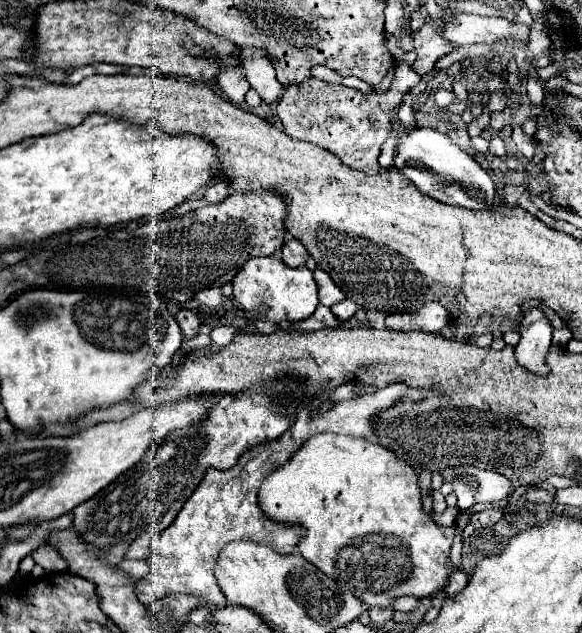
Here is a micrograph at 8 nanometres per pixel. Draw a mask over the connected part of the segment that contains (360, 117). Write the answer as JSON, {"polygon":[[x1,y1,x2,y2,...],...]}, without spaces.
{"polygon":[[394,59,394,79,384,93,362,95,360,91,338,83,306,79,298,85,290,85,284,91,276,107,276,115,284,125,286,135,300,141,310,141,334,153,344,165,352,169,364,173,378,173,380,145,390,137,394,109,400,105,404,93,408,93,418,81,420,77,402,59]]}

